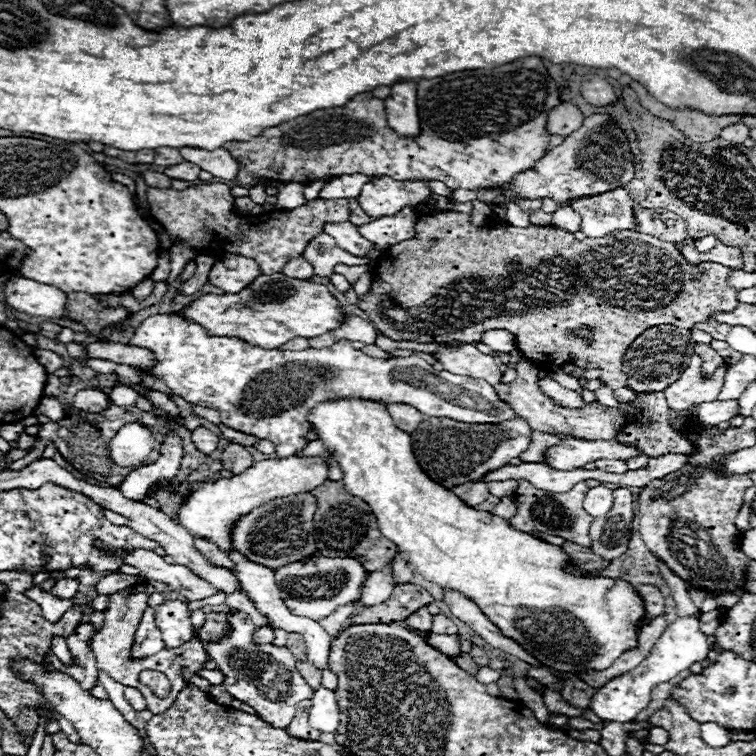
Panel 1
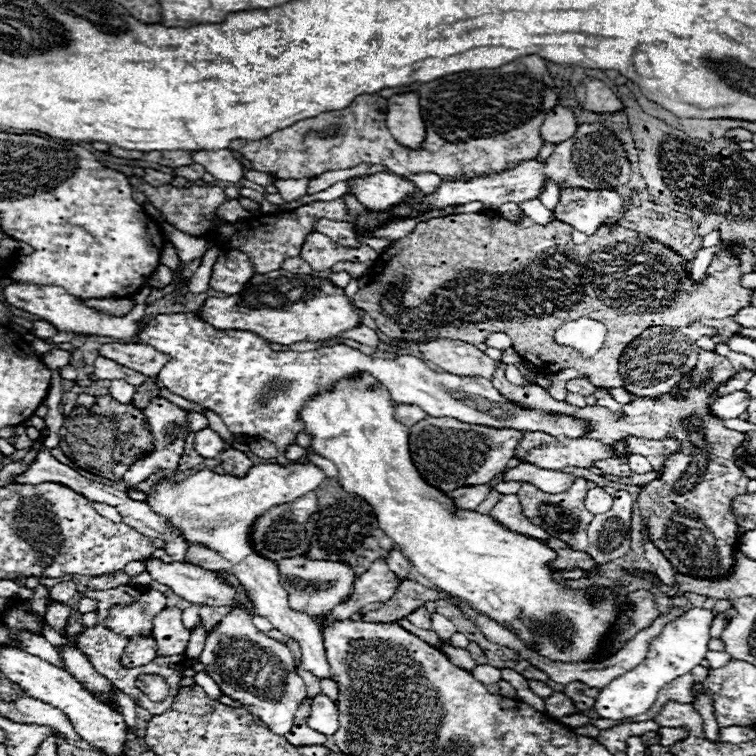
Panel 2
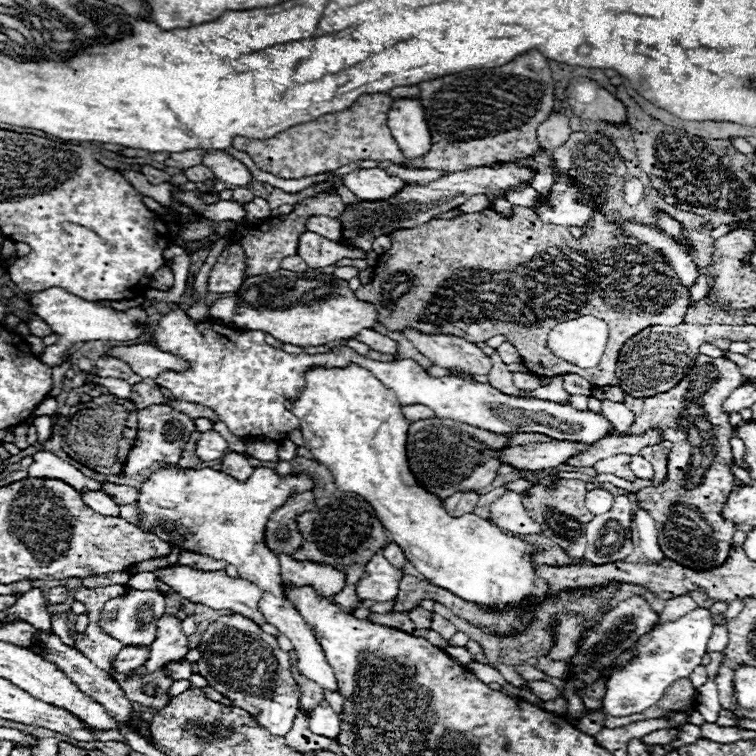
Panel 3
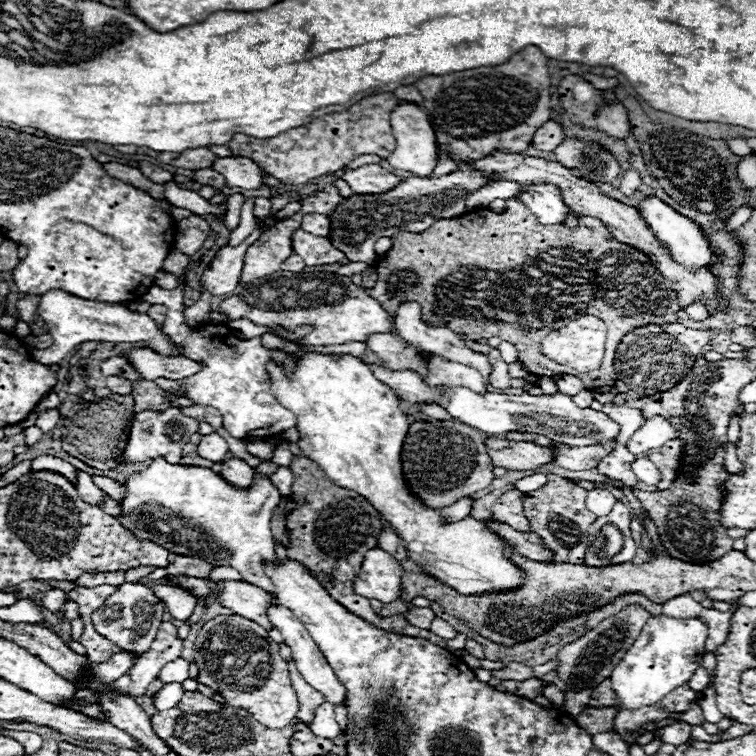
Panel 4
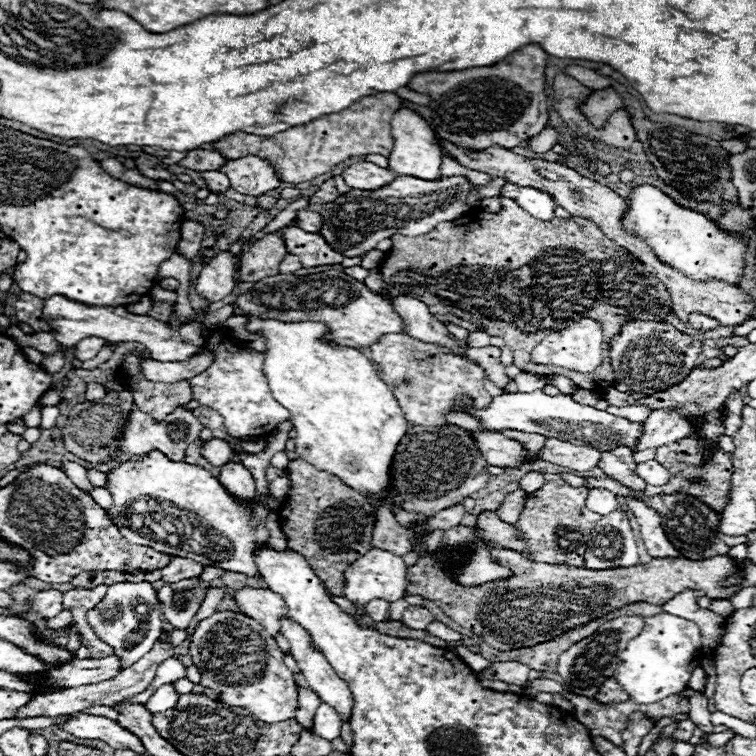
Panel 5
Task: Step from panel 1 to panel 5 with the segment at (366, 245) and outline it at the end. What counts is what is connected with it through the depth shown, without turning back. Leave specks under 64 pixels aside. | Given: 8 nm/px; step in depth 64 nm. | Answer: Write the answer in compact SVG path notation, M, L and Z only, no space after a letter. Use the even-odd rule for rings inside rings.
M298 210L298 220L296 220L296 226L306 230L306 232L318 232L320 230L320 214L312 212L312 210Z

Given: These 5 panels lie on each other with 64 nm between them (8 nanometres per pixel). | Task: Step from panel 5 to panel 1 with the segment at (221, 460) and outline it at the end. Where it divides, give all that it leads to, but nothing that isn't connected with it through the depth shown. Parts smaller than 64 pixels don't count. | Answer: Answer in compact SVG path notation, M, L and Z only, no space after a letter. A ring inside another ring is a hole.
M196 428L194 432L192 432L192 442L194 442L194 446L202 452L202 454L206 454L206 456L210 456L216 448L218 448L218 434L216 432L212 432L212 430L208 430L208 428Z

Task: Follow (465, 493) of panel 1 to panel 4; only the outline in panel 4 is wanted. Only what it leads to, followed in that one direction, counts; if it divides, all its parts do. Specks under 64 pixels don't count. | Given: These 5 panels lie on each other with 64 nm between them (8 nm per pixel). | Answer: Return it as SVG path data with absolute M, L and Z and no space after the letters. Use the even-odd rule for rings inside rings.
M462 498L462 500L458 500L458 502L454 502L454 504L446 506L446 508L442 508L440 516L446 522L458 522L458 520L462 520L462 518L466 518L470 514L472 502L474 502L472 498Z

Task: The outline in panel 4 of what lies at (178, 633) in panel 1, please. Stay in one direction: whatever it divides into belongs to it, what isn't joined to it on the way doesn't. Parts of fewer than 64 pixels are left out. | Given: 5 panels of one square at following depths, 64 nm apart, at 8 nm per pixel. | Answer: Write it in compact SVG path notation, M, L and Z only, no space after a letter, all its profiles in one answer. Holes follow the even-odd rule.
M164 622L156 634L156 642L152 642L152 648L136 660L136 666L132 666L128 674L120 676L116 682L110 682L108 690L132 698L142 696L148 690L148 686L156 680L158 670L166 662L180 658L184 646L182 640L176 636L176 630L178 628L172 622Z

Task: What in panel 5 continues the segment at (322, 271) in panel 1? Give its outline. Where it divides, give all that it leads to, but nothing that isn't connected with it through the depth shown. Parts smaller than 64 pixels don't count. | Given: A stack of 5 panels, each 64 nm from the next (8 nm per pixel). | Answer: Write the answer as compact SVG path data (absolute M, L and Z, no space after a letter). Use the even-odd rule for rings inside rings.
M284 226L278 230L286 242L286 250L300 258L302 268L340 264L342 254L334 252L320 234L308 234L298 226Z

